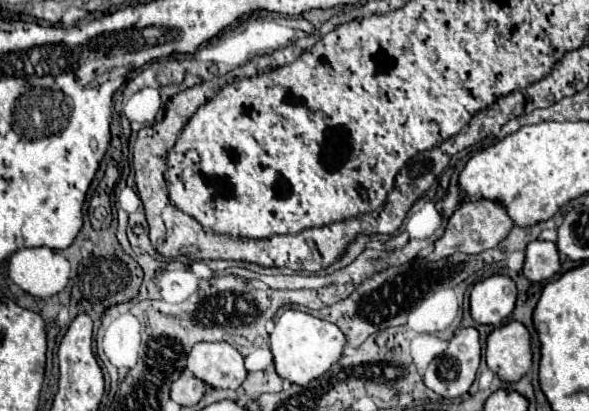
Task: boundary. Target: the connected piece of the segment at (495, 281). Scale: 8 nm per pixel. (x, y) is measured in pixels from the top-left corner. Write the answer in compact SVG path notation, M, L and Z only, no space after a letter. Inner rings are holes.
M492 275L472 287L470 313L476 323L500 325L516 303L516 283L508 275Z

